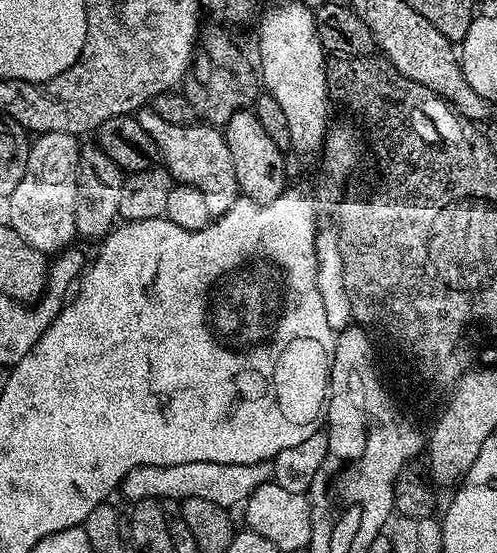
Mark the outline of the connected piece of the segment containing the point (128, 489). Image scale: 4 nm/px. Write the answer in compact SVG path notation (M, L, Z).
M194 462L193 464L173 464L172 466L138 466L123 477L121 494L131 498L132 503L146 498L156 500L182 500L200 498L213 500L228 508L246 503L247 497L261 484L272 481L271 462L257 464L213 464L212 462Z

